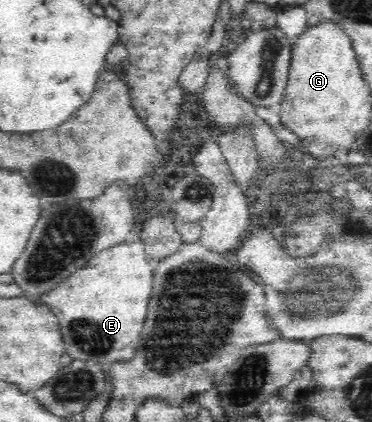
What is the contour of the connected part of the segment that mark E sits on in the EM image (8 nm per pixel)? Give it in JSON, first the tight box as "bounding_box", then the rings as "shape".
{"bounding_box":[41,239,151,366],"shape":[[[135,239],[129,245],[123,243],[99,251],[83,269],[77,269],[57,287],[41,295],[41,301],[51,305],[61,321],[64,347],[73,360],[91,360],[110,366],[135,357],[151,295],[151,263],[143,247],[144,243]]]}

